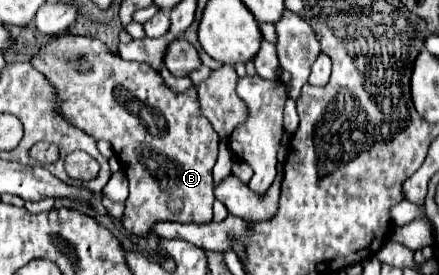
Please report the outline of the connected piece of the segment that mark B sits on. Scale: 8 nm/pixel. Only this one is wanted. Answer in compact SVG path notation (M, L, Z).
M58 36L32 58L32 66L44 74L54 88L60 106L58 114L64 116L64 120L94 140L108 140L112 144L130 182L130 196L120 218L128 232L146 238L156 222L210 222L214 202L212 168L218 156L218 134L214 136L212 124L200 114L196 86L190 86L184 92L174 92L148 64L126 62L110 52L100 40L84 36Z

